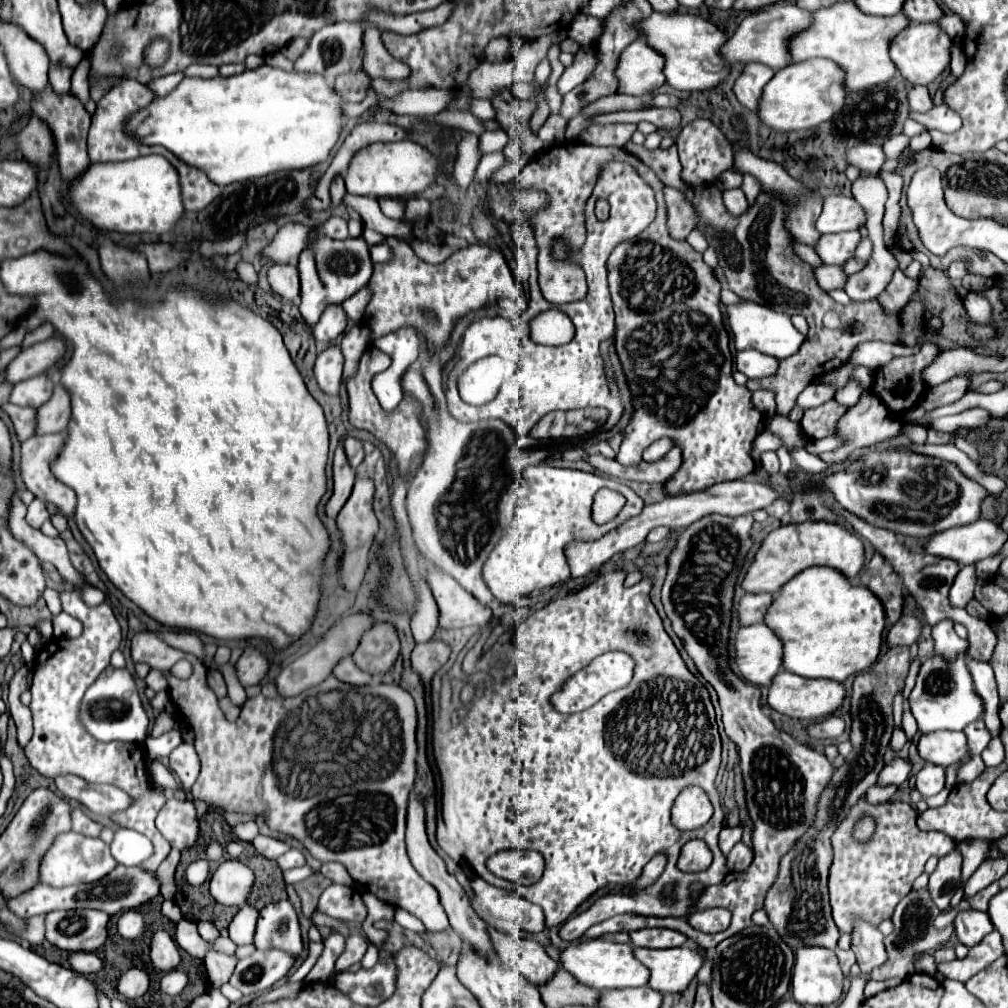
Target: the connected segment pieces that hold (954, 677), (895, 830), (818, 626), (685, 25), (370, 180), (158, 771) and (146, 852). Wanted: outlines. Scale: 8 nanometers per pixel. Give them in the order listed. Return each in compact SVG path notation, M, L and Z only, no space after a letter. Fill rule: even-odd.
M934 655L920 665L916 685L908 697L910 711L918 723L920 733L932 733L940 729L962 731L968 723L984 715L984 703L974 689L966 661L966 655L962 655L962 659L956 659L954 663L946 663L944 659L938 659L938 655Z
M860 799L858 805L854 807L854 811L850 811L850 815L840 823L836 833L832 835L832 847L834 847L834 861L830 867L830 883L828 883L832 917L840 931L852 933L850 923L854 923L854 919L870 919L870 923L876 923L876 925L880 925L884 919L890 919L894 913L894 907L906 895L906 891L910 891L914 879L924 873L924 865L926 865L928 857L930 855L942 857L942 855L950 853L954 849L954 841L942 831L920 831L916 827L916 811L908 803L902 803L902 801L890 803L888 801L884 805L868 805L864 799ZM862 815L870 815L876 821L876 831L870 837L870 841L866 841L866 843L858 843L852 837L854 825L858 823L858 819Z
M810 567L784 583L770 603L764 623L784 645L784 669L800 677L844 681L876 661L884 631L884 607L870 589L852 585L838 571Z
M654 11L640 23L634 23L634 27L644 37L646 45L664 57L662 73L666 75L666 83L676 91L690 93L712 89L728 77L730 65L720 57L720 47L726 41L726 35L710 21L696 15L668 15Z
M404 139L396 143L370 143L362 147L350 161L348 171L344 173L346 191L352 195L364 195L374 199L386 199L386 197L408 197L414 195L426 185L434 181L436 175L436 161L432 153L418 143Z
M152 761L152 763L150 763L150 771L152 771L152 779L154 779L158 785L162 785L164 789L168 789L168 791L176 791L176 789L178 789L178 783L176 783L174 775L170 773L168 767L164 767L164 763Z
M124 827L116 831L110 847L114 859L122 865L140 865L154 853L154 847L148 837L144 837L134 829L124 829Z

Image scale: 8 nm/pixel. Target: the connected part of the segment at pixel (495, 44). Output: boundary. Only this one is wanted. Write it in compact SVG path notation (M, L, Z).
M498 37L498 39L492 39L492 41L486 45L484 59L490 61L490 63L496 63L496 61L502 61L502 59L510 57L510 51L512 51L510 39L508 39L508 37Z

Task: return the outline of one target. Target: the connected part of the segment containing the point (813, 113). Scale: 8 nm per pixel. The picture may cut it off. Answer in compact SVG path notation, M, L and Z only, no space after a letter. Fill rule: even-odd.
M808 59L786 65L766 83L756 115L762 125L774 131L786 133L812 129L842 111L844 97L846 89L842 87L842 71L838 71L834 63L828 63L828 59Z

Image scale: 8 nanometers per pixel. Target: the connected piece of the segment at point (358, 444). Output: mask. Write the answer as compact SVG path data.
M350 435L350 437L346 437L346 441L344 441L344 449L346 449L348 463L356 469L356 467L362 463L362 459L364 459L364 447L362 447L362 441Z

